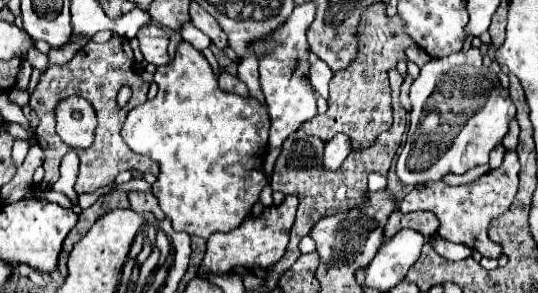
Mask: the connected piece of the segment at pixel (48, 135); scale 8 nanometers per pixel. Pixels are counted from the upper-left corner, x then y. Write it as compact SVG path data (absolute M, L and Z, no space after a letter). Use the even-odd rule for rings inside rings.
M114 35L108 43L94 43L90 41L80 53L76 53L76 57L66 63L64 67L50 67L46 73L40 75L40 81L36 85L36 89L30 95L30 107L34 107L34 111L40 117L40 125L36 127L36 139L38 145L44 149L46 153L46 161L44 161L44 179L38 183L38 191L50 191L50 187L58 181L60 177L60 161L62 157L72 151L58 135L54 129L54 107L56 107L56 99L62 99L64 95L80 95L88 101L92 101L92 107L96 111L98 117L98 125L96 125L96 139L88 149L74 149L80 157L80 175L76 181L76 193L92 193L98 187L104 187L108 183L112 183L116 179L116 175L120 171L130 171L136 169L140 173L152 173L158 175L158 167L156 163L152 163L148 157L136 155L120 137L120 129L122 123L128 115L128 111L140 103L146 101L146 93L148 93L148 81L142 81L142 77L134 71L134 55L130 49L128 39ZM128 85L132 89L132 99L128 101L126 107L120 107L116 101L118 91Z

